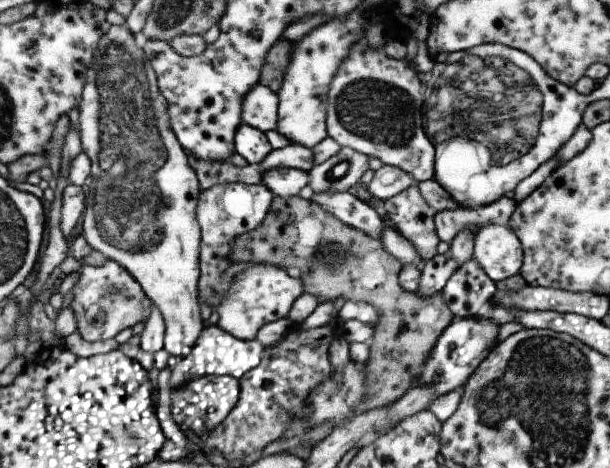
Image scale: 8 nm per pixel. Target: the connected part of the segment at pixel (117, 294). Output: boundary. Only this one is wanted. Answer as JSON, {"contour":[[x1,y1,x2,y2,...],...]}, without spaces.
{"contour":[[109,259,100,267,83,265,79,274,79,280,71,291,74,294,72,305,78,316,78,330,83,340,95,342,115,338,119,330,135,330,147,320,151,308,145,304,148,296,144,288,117,261]]}

